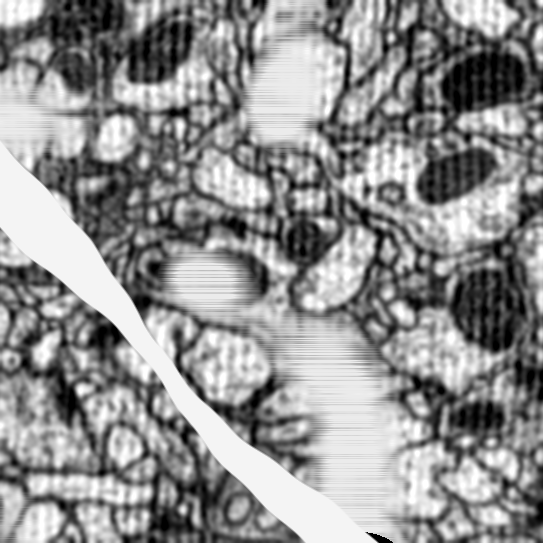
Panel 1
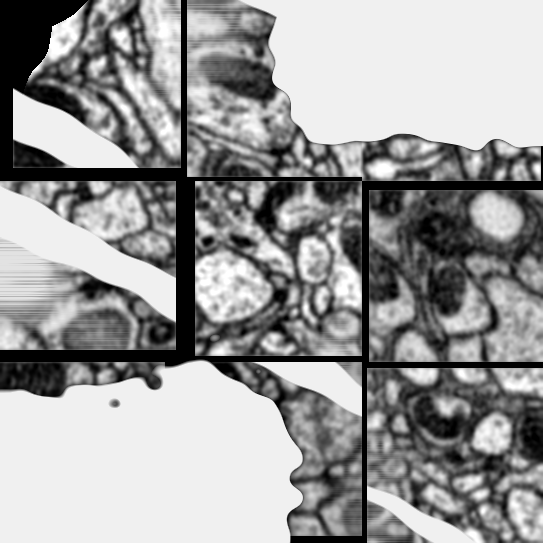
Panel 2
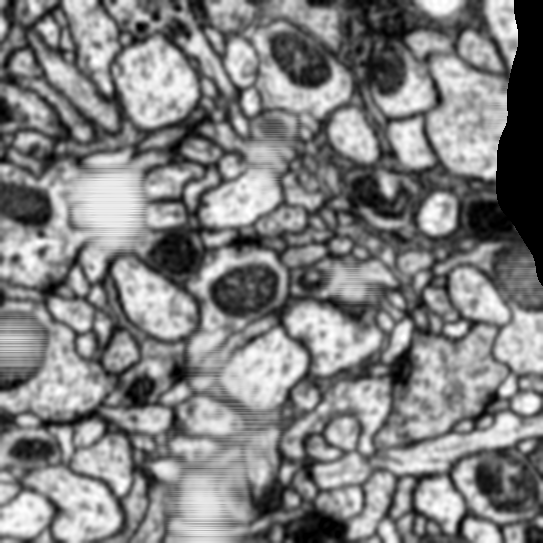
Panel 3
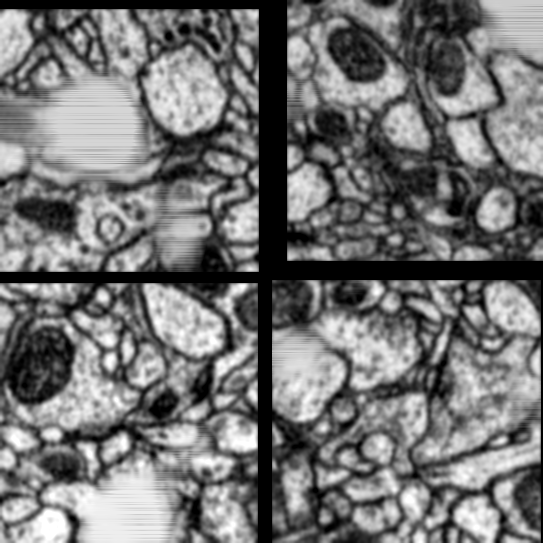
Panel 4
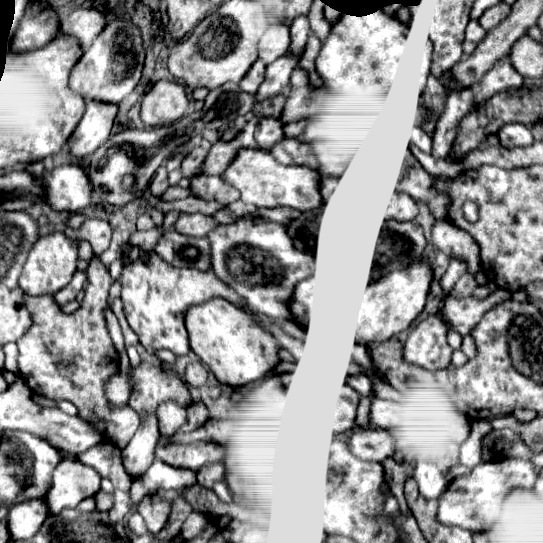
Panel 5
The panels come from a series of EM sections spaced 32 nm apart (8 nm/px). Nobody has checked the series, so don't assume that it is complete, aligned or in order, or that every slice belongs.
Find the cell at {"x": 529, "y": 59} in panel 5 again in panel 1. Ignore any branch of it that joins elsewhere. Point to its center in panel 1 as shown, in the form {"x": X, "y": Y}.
{"x": 426, "y": 43}

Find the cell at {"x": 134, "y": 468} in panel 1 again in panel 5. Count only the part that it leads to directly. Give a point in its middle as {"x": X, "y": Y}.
{"x": 198, "y": 414}

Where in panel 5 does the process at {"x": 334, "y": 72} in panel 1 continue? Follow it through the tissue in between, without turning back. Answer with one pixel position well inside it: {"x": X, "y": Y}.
{"x": 369, "y": 51}

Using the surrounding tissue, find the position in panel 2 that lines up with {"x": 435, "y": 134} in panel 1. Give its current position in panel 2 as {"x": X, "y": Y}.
{"x": 253, "y": 36}

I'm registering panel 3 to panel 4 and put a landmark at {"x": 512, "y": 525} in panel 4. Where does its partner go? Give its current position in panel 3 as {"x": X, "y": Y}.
{"x": 476, "y": 510}

